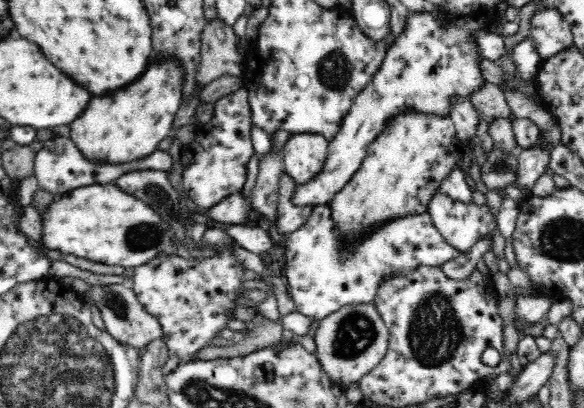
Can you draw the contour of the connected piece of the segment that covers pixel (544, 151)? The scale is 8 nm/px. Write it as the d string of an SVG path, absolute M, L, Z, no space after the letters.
M540 129L536 143L532 143L530 148L519 149L518 188L532 189L536 181L546 175L553 149L547 141L545 129Z

